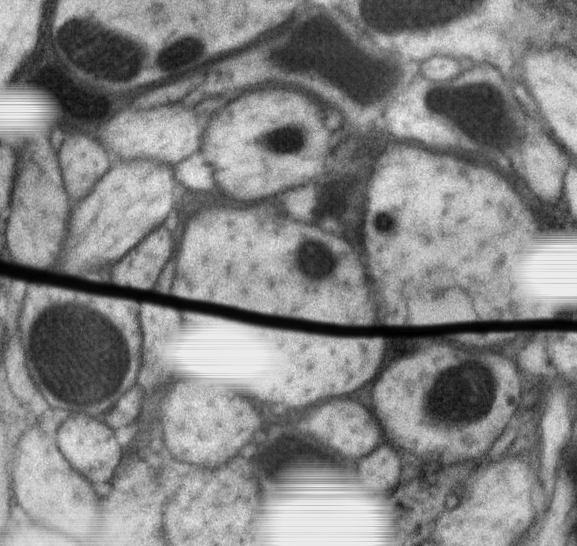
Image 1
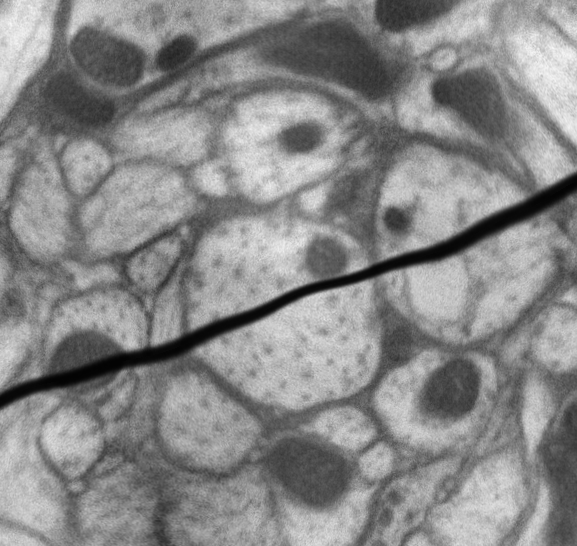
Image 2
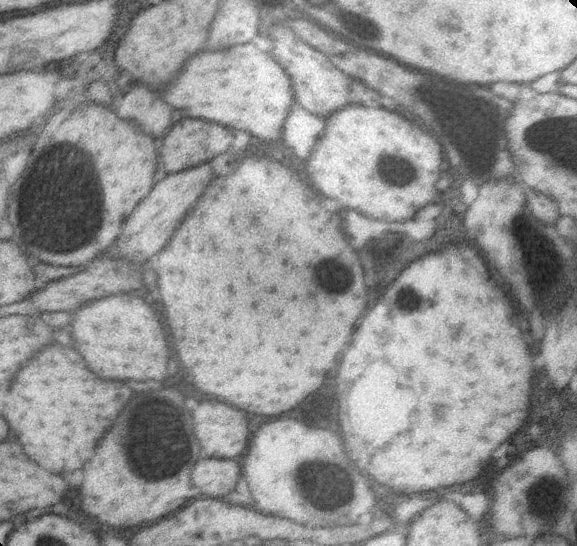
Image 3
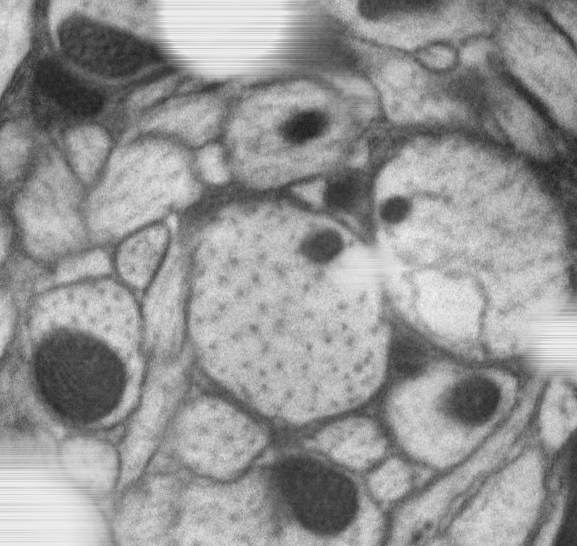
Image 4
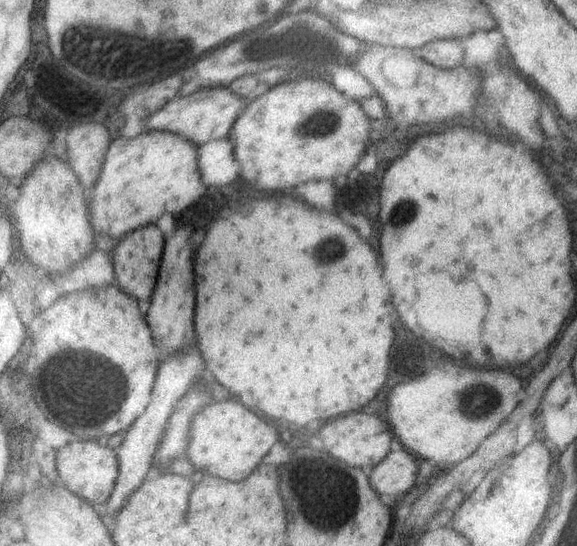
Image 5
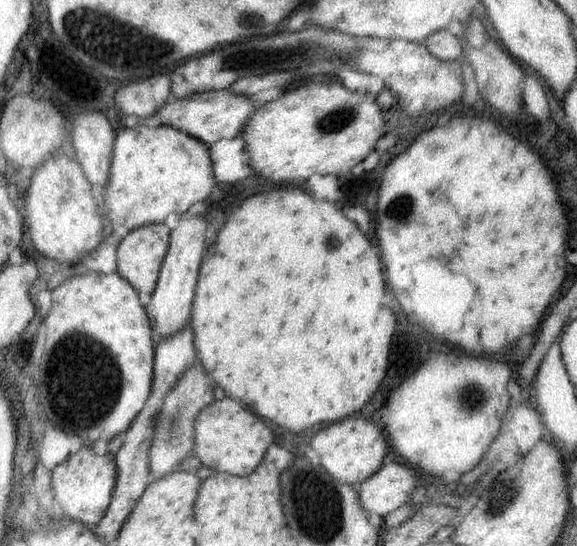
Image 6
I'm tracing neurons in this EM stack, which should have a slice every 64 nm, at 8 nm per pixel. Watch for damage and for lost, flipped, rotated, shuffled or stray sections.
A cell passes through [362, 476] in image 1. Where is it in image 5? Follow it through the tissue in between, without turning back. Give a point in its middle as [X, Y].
[398, 474]

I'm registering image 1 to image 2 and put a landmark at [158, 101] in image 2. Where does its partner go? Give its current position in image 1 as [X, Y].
[156, 99]

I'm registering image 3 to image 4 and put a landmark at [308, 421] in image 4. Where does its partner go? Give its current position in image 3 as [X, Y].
[210, 391]

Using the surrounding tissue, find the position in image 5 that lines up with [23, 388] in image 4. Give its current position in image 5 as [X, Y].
[23, 399]

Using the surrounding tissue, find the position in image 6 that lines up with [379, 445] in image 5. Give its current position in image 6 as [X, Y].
[366, 459]

